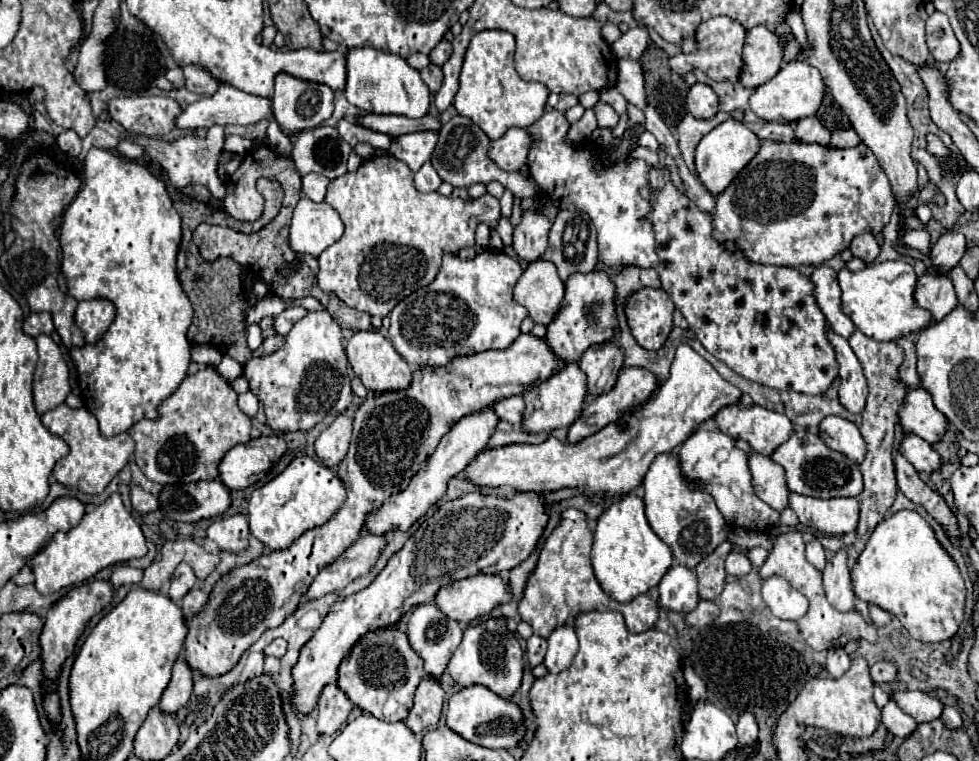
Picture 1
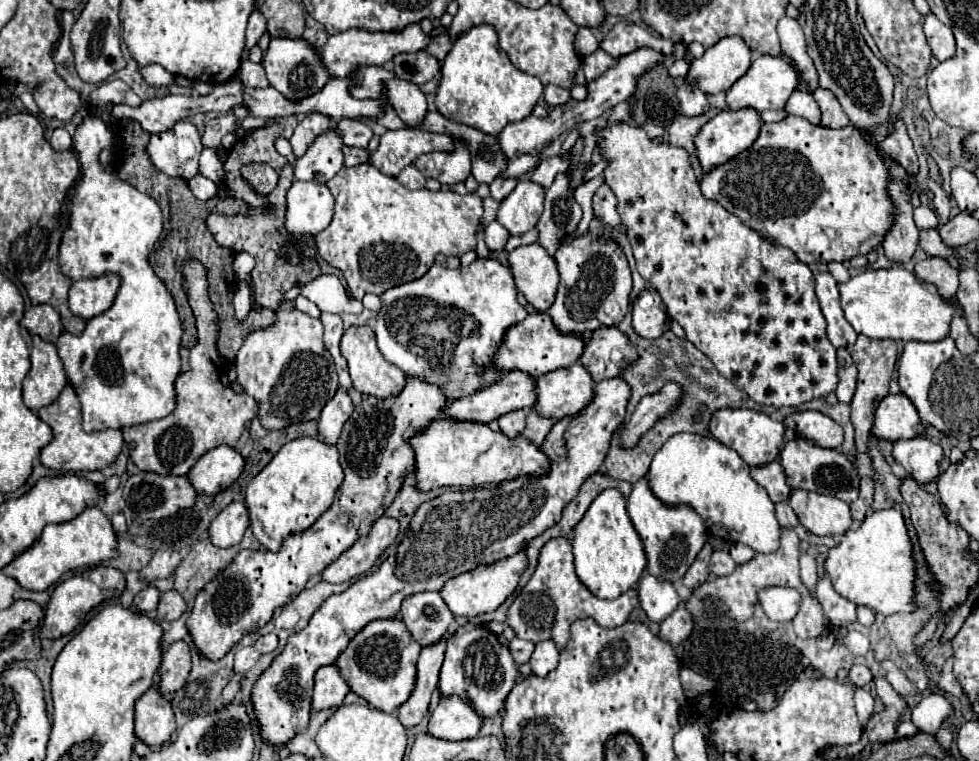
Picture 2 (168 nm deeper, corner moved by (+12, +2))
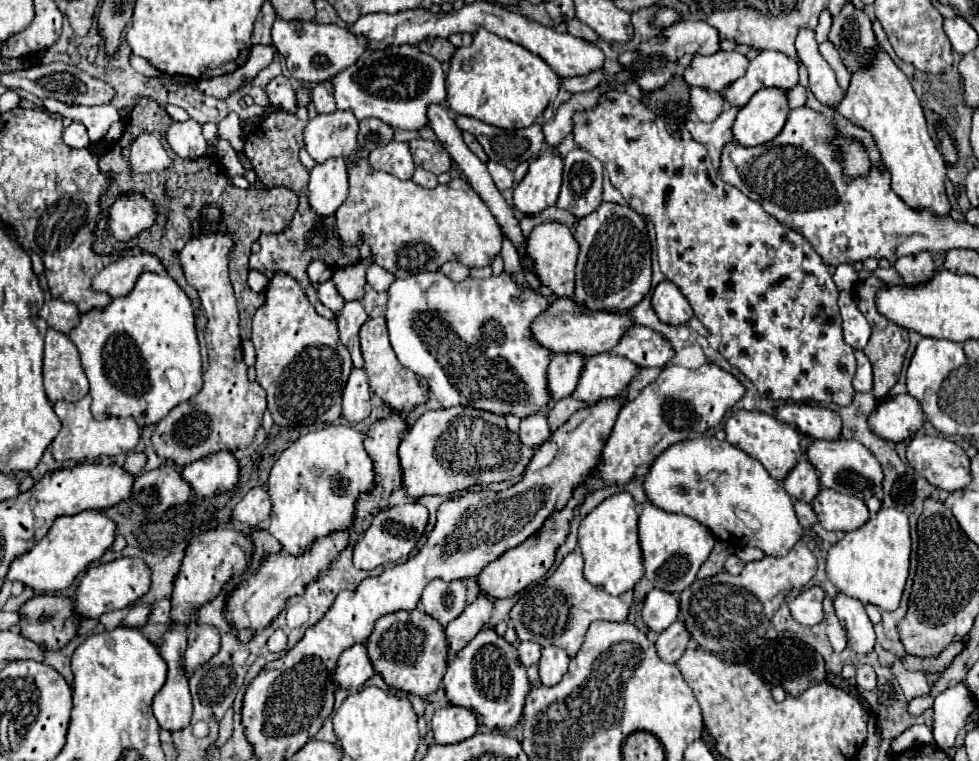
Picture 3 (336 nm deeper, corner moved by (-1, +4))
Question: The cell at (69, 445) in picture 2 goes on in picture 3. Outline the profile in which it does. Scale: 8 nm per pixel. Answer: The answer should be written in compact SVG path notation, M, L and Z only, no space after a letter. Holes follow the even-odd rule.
M86 394L82 400L76 402L64 402L58 400L54 404L54 412L62 422L60 434L54 438L50 444L52 456L60 462L64 460L74 460L74 462L84 462L84 460L98 460L100 456L120 456L128 450L134 450L138 440L140 440L140 428L132 418L106 418L102 422L94 420L90 412L92 398Z

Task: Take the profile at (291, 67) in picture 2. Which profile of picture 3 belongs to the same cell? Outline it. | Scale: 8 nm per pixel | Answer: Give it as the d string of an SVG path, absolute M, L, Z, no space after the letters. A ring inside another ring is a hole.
M276 20L272 26L272 44L286 58L290 76L310 84L318 84L318 80L330 80L332 76L354 64L366 50L366 40L362 36L354 36L346 28L340 28L336 24L316 24L300 20Z

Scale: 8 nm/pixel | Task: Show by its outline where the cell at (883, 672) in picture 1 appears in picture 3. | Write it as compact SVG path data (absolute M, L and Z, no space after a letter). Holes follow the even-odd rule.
M870 664L858 666L858 670L856 670L856 684L858 684L858 688L874 690L876 682L878 682L878 678L876 678L876 672L874 672L874 668Z

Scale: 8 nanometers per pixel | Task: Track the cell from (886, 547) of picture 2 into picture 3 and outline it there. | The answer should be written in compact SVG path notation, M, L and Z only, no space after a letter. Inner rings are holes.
M880 508L862 528L846 532L830 552L826 574L834 586L862 604L876 604L882 610L896 610L910 574L910 524L904 512Z

